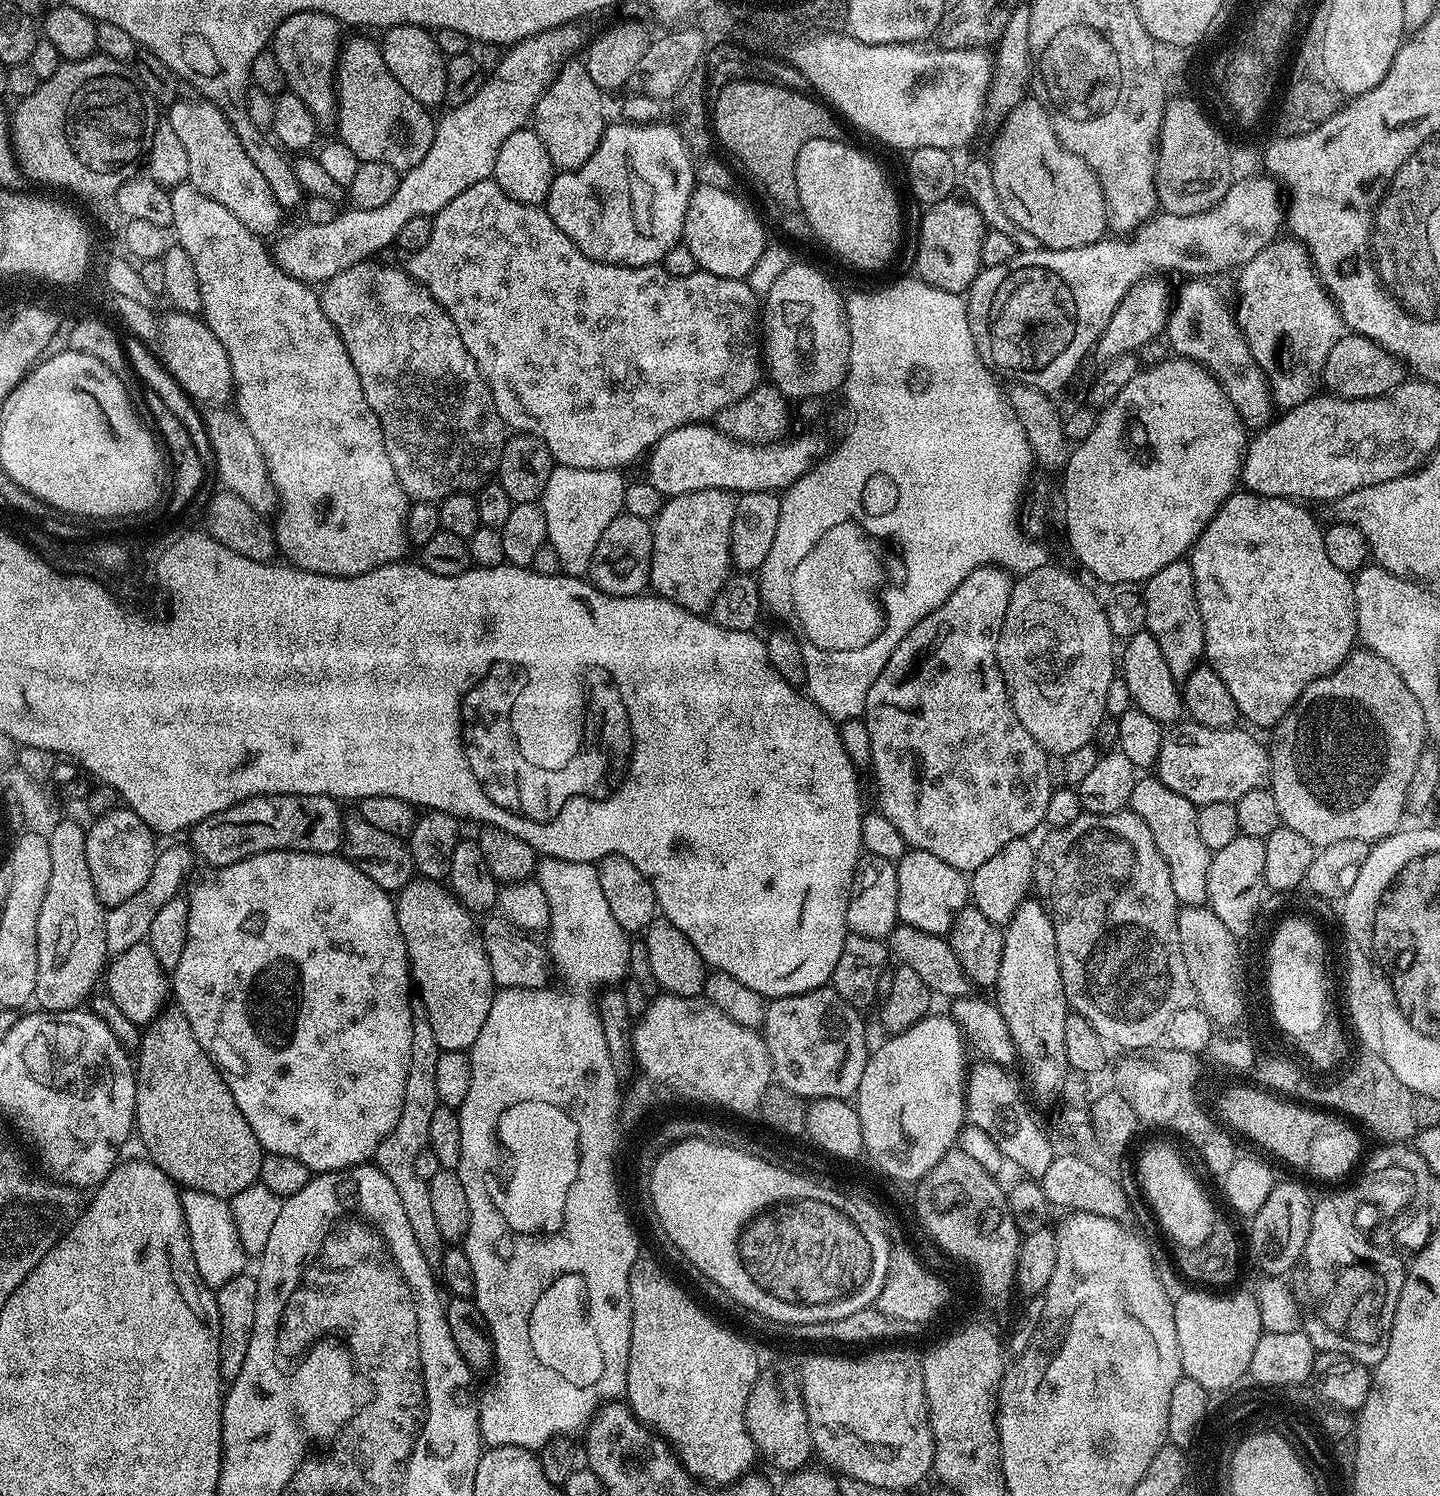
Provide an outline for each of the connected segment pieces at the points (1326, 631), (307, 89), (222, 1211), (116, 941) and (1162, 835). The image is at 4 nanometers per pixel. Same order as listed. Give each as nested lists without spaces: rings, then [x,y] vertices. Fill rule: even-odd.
[[[1237,490],[1228,497],[1222,507],[1216,511],[1214,518],[1202,530],[1202,534],[1192,546],[1190,563],[1194,582],[1196,583],[1196,597],[1204,623],[1204,655],[1207,663],[1211,664],[1218,678],[1226,682],[1226,690],[1230,690],[1234,702],[1238,702],[1241,717],[1260,728],[1271,729],[1280,723],[1296,704],[1296,699],[1304,693],[1306,686],[1310,686],[1319,678],[1333,672],[1347,656],[1354,651],[1357,643],[1356,635],[1356,607],[1354,606],[1353,577],[1349,573],[1338,570],[1334,562],[1330,562],[1330,554],[1326,554],[1324,528],[1310,513],[1303,503],[1295,500],[1286,500],[1283,496],[1257,496],[1247,490]]]
[[[299,12],[286,18],[272,35],[270,50],[286,74],[287,91],[293,92],[311,109],[317,121],[336,119],[336,58],[342,47],[342,25],[339,20],[321,12]]]
[[[191,1190],[181,1191],[180,1201],[186,1218],[190,1246],[194,1250],[194,1262],[205,1286],[215,1290],[226,1286],[230,1278],[245,1275],[247,1268],[244,1267],[250,1263],[250,1257],[238,1236],[229,1201],[220,1200],[214,1194]]]
[[[187,843],[184,844],[172,844],[169,848],[161,847],[156,854],[154,870],[150,870],[150,878],[146,878],[146,886],[142,886],[142,890],[138,890],[138,894],[126,898],[126,902],[105,911],[104,925],[106,926],[106,946],[109,953],[125,952],[130,950],[130,946],[145,943],[158,910],[162,910],[162,906],[166,906],[168,902],[181,895],[180,887],[184,883],[186,883],[185,885],[189,883],[188,875],[191,874],[192,867],[198,864],[193,849]]]
[[[1144,774],[1137,779],[1130,794],[1130,808],[1138,818],[1142,818],[1142,822],[1146,822],[1146,826],[1150,826],[1160,857],[1170,870],[1170,882],[1177,901],[1184,906],[1204,904],[1208,898],[1206,874],[1210,874],[1212,853],[1198,834],[1197,805],[1182,798],[1182,794],[1174,794],[1174,790],[1167,788],[1155,775]]]

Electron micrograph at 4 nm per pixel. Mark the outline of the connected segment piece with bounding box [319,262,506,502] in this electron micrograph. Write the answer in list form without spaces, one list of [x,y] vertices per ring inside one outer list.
[[[380,262],[356,264],[350,270],[340,272],[334,278],[327,280],[319,293],[322,310],[326,314],[326,318],[330,318],[330,322],[338,330],[338,334],[350,354],[350,362],[354,362],[354,370],[358,370],[358,382],[362,382],[362,394],[366,398],[366,402],[374,410],[374,414],[382,426],[382,434],[386,442],[386,454],[390,454],[390,462],[394,462],[394,474],[398,474],[398,482],[402,486],[404,495],[413,501],[439,502],[455,492],[475,493],[491,477],[488,475],[491,472],[493,475],[499,469],[500,455],[504,449],[506,439],[504,419],[500,417],[498,410],[494,406],[494,398],[490,394],[488,383],[482,378],[474,358],[470,358],[466,346],[462,346],[458,326],[454,326],[450,314],[446,314],[446,310],[442,305],[427,290],[421,288],[408,275],[407,271],[400,269],[399,272],[396,268],[387,268],[384,264],[376,263]]]

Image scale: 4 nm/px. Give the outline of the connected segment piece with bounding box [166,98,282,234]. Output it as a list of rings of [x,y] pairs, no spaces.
[[[203,98],[198,102],[177,99],[167,109],[166,118],[170,126],[174,126],[178,138],[182,138],[182,146],[186,146],[186,158],[190,158],[190,183],[226,206],[226,210],[230,210],[230,214],[252,232],[265,234],[274,231],[282,215],[280,203],[274,194],[270,194],[270,186],[266,186],[266,178],[262,178],[254,162],[246,158],[246,150],[242,150],[242,142],[238,142],[238,134],[234,134],[224,110]]]

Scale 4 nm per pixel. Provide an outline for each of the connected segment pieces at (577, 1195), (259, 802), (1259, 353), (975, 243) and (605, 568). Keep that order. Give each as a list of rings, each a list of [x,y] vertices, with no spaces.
[[[551,987],[547,988],[506,988],[499,991],[492,999],[490,1014],[486,1014],[486,1023],[482,1026],[482,1031],[478,1033],[478,1042],[470,1050],[472,1057],[472,1077],[470,1078],[470,1091],[466,1093],[466,1102],[458,1109],[460,1113],[460,1125],[462,1126],[462,1158],[458,1169],[462,1178],[462,1186],[466,1189],[466,1202],[470,1202],[470,1226],[462,1241],[462,1247],[466,1258],[470,1258],[470,1270],[474,1270],[474,1286],[476,1291],[474,1299],[478,1310],[484,1315],[486,1331],[492,1338],[492,1350],[494,1353],[494,1369],[496,1373],[492,1376],[492,1381],[488,1384],[484,1396],[479,1397],[480,1405],[480,1438],[488,1448],[498,1446],[518,1446],[519,1448],[530,1448],[539,1450],[557,1437],[571,1437],[574,1433],[583,1433],[592,1423],[592,1419],[605,1405],[619,1401],[628,1390],[628,1355],[630,1354],[630,1338],[632,1337],[632,1303],[630,1302],[630,1270],[634,1262],[641,1255],[640,1240],[636,1237],[636,1232],[632,1229],[632,1224],[628,1221],[628,1212],[624,1209],[624,1204],[620,1201],[620,1188],[616,1185],[617,1173],[608,1168],[608,1156],[602,1154],[602,1147],[608,1143],[610,1126],[610,1108],[616,1108],[616,1084],[613,1083],[612,1068],[608,1065],[608,1052],[604,1048],[604,1036],[601,1036],[600,1026],[597,1024],[592,1013],[595,1007],[584,1000],[556,1000]]]
[[[282,794],[281,796],[255,796],[243,800],[240,804],[230,806],[230,810],[222,810],[201,824],[191,829],[191,847],[212,868],[230,866],[234,862],[244,860],[247,856],[263,852],[317,852],[327,856],[339,853],[344,843],[345,813],[340,813],[341,805],[331,796],[307,796],[306,794]]]
[[[1296,242],[1280,243],[1266,245],[1239,269],[1234,315],[1258,366],[1266,374],[1273,401],[1287,410],[1317,395],[1326,357],[1346,329],[1338,306],[1320,283],[1305,249]]]
[[[949,198],[927,205],[920,220],[920,237],[916,240],[915,275],[938,290],[967,293],[982,267],[980,255],[986,227],[982,216],[964,198]]]
[[[627,514],[614,518],[594,550],[590,576],[596,587],[608,596],[638,596],[649,587],[651,575],[652,524]]]

